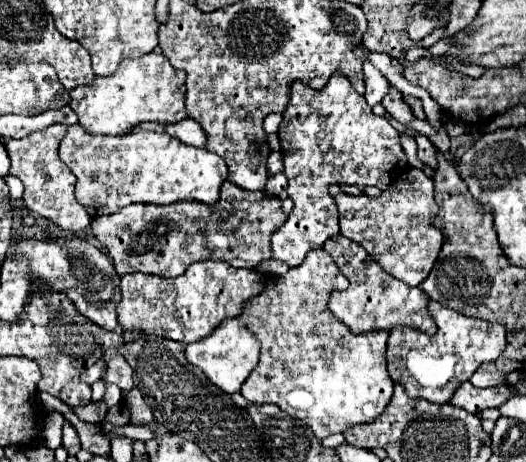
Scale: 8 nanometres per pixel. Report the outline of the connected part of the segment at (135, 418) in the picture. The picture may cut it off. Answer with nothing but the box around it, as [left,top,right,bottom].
[124,387,154,425]

